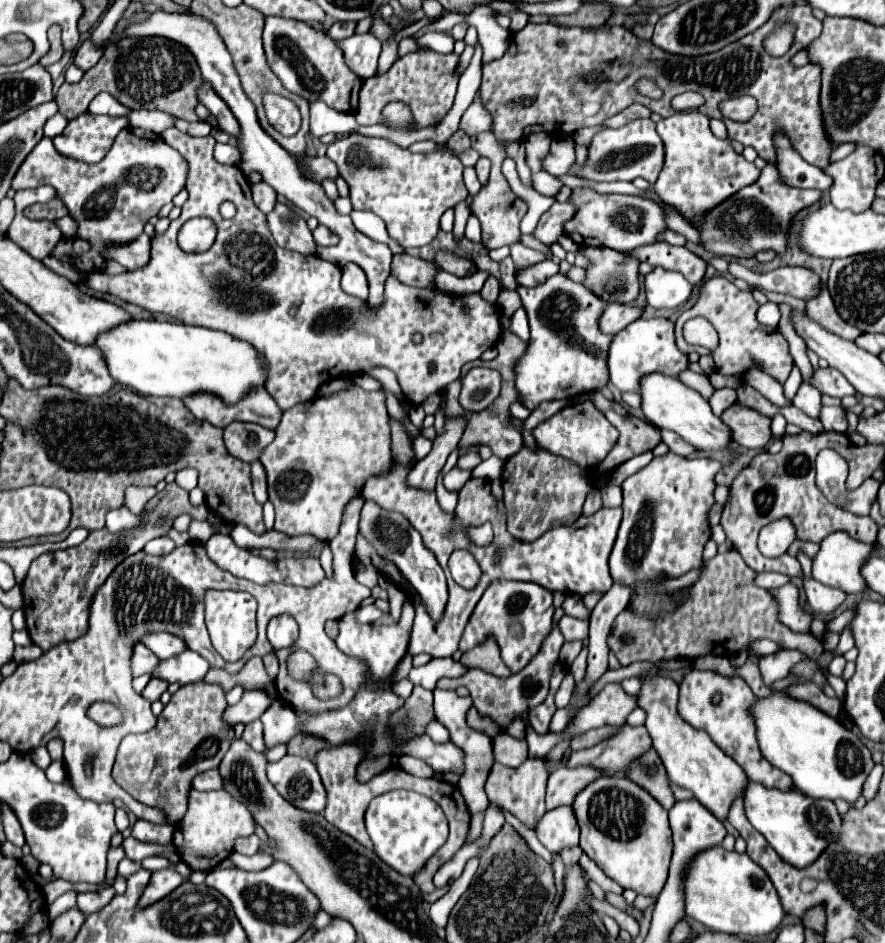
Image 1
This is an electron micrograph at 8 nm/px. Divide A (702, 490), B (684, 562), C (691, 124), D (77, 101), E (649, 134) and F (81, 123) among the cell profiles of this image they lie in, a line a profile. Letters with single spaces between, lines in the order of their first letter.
A B
C
D
E
F

